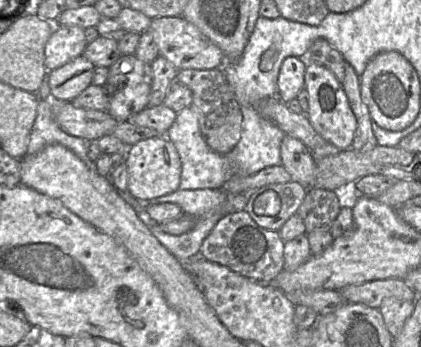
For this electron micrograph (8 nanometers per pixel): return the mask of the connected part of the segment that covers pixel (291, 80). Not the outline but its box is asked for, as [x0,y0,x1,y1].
[277,57,307,103]

